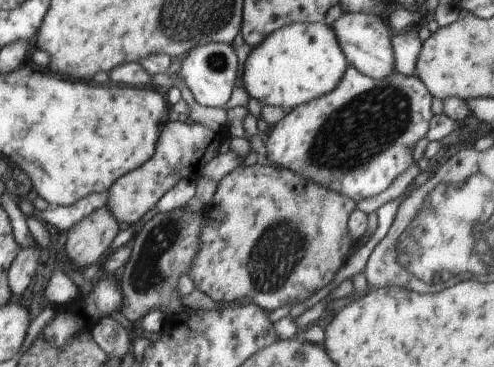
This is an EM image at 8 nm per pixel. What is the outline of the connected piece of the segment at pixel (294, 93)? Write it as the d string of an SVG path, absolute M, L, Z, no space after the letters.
M325 21L314 24L297 22L272 31L249 50L242 82L250 97L265 106L293 109L333 91L348 64L333 28Z

